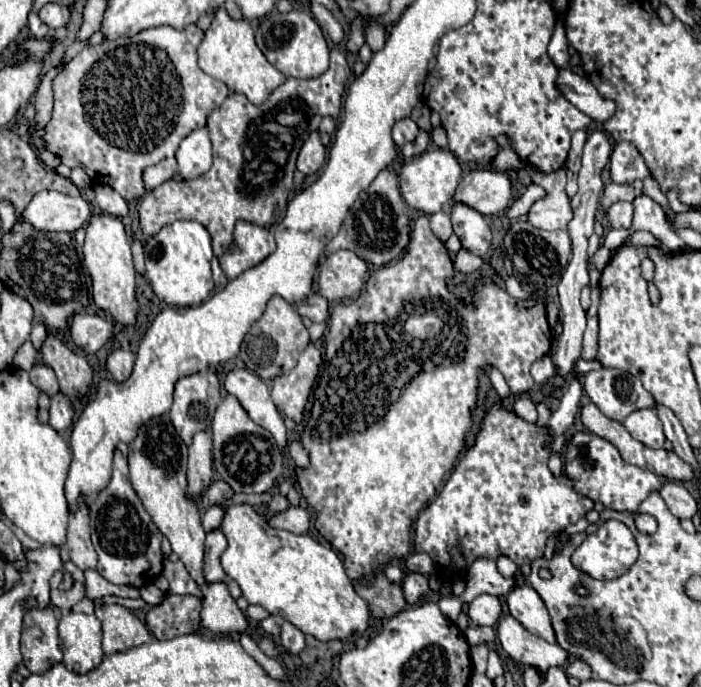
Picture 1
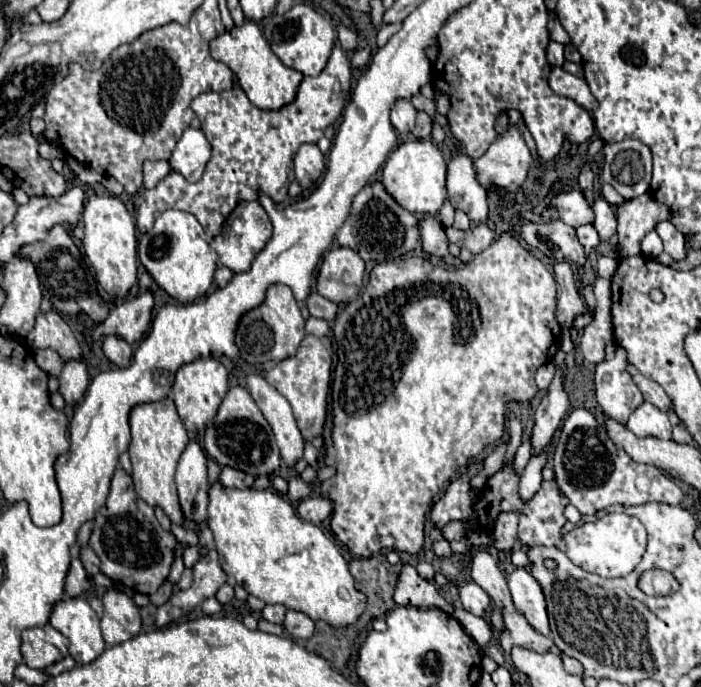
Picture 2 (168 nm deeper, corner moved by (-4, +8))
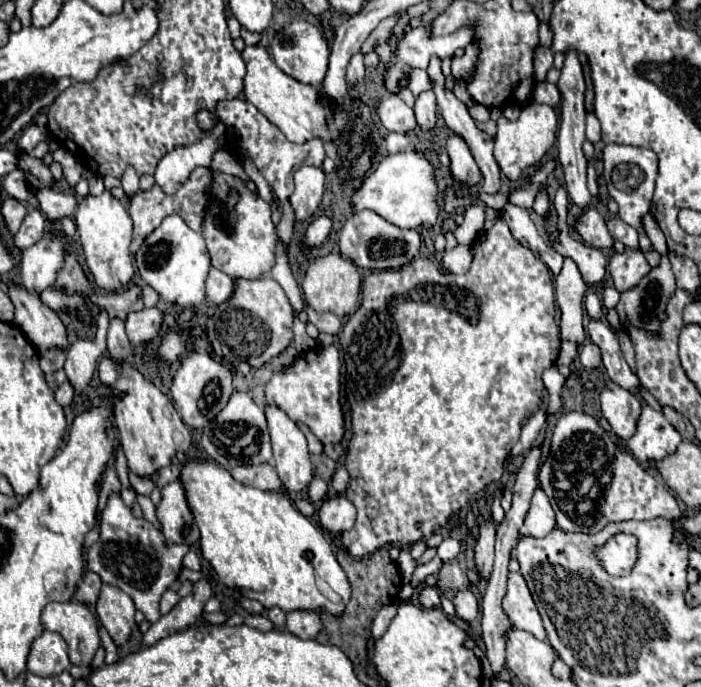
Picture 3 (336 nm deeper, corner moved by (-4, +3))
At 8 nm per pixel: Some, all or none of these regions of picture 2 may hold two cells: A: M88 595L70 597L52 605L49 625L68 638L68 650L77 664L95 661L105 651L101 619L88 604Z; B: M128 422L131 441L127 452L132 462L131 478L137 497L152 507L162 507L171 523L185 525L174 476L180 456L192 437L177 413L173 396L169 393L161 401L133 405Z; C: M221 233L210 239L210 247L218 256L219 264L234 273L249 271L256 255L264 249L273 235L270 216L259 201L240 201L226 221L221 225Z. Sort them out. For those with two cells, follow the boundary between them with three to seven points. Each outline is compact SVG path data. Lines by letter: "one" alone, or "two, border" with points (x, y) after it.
A: one
B: one
C: one

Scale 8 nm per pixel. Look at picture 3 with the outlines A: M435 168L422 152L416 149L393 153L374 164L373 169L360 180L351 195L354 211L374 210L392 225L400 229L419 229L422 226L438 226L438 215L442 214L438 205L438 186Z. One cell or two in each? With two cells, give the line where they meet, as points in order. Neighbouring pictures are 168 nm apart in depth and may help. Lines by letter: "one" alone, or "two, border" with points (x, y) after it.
A: one

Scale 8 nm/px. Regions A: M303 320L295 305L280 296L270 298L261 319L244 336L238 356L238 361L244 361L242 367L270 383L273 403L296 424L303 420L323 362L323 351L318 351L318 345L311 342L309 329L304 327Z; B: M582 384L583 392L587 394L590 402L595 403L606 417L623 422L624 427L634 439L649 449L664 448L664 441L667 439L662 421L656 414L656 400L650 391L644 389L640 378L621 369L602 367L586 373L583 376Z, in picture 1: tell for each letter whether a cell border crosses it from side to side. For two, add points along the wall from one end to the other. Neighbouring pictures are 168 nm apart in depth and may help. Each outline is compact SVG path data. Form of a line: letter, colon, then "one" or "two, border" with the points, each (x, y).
A: two, border (312, 343), (299, 355), (296, 364), (287, 373), (275, 376), (270, 382)
B: two, border (654, 408), (637, 408), (623, 421)

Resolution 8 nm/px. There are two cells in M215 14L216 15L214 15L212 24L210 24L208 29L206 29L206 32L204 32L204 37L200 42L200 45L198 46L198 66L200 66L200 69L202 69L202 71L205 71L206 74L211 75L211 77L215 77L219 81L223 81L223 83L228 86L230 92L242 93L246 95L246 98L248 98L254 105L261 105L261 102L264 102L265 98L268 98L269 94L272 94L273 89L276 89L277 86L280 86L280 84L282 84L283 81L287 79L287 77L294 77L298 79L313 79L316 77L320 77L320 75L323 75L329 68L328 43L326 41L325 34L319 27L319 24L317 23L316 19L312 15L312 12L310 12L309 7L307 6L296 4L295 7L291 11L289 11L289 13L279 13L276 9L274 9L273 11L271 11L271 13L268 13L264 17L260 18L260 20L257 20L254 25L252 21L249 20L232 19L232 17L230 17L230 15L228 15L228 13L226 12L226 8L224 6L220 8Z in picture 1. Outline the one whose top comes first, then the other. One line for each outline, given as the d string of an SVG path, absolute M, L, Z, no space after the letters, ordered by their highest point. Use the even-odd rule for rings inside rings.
M296 4L289 13L279 13L276 9L254 23L255 43L270 64L287 77L313 79L328 70L328 43L323 30L310 12L309 7Z
M223 6L214 15L212 24L204 32L197 50L198 66L206 74L223 81L230 92L246 95L254 105L261 105L273 89L283 83L287 76L270 64L262 51L256 46L254 25L245 19L232 19Z

